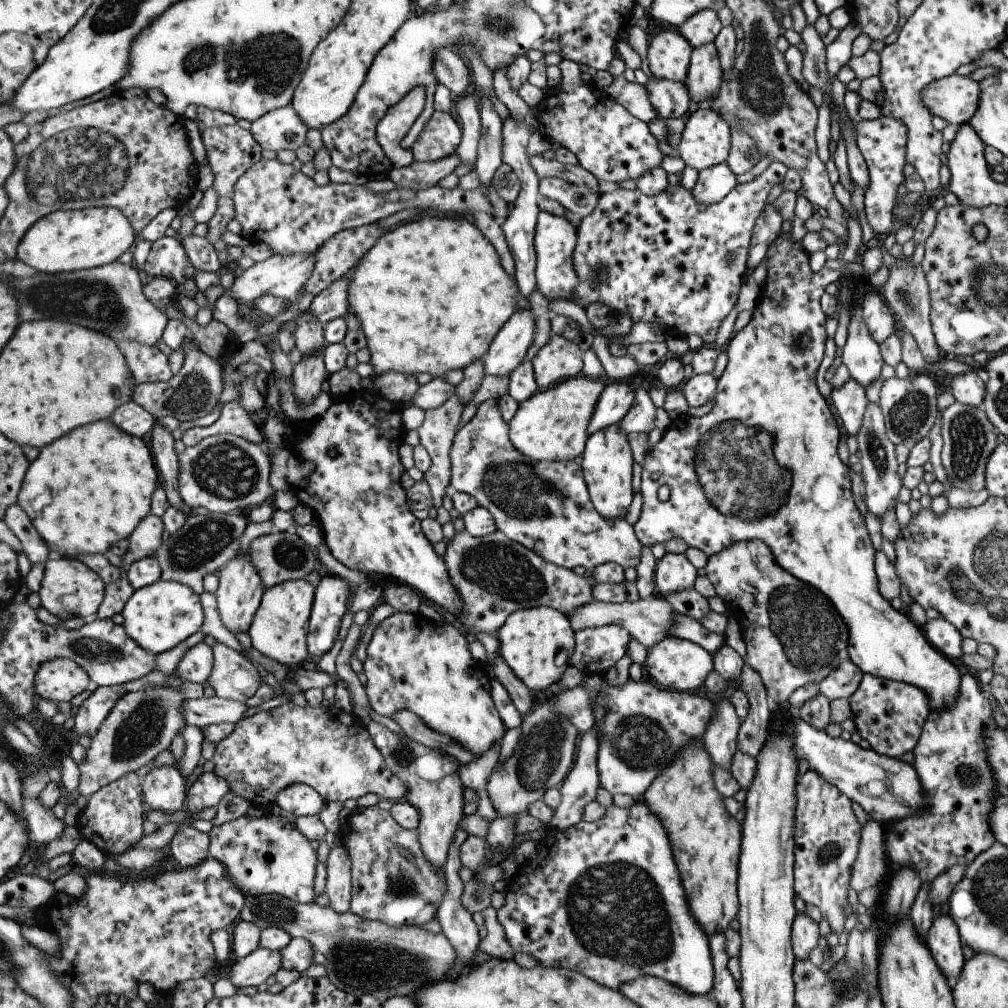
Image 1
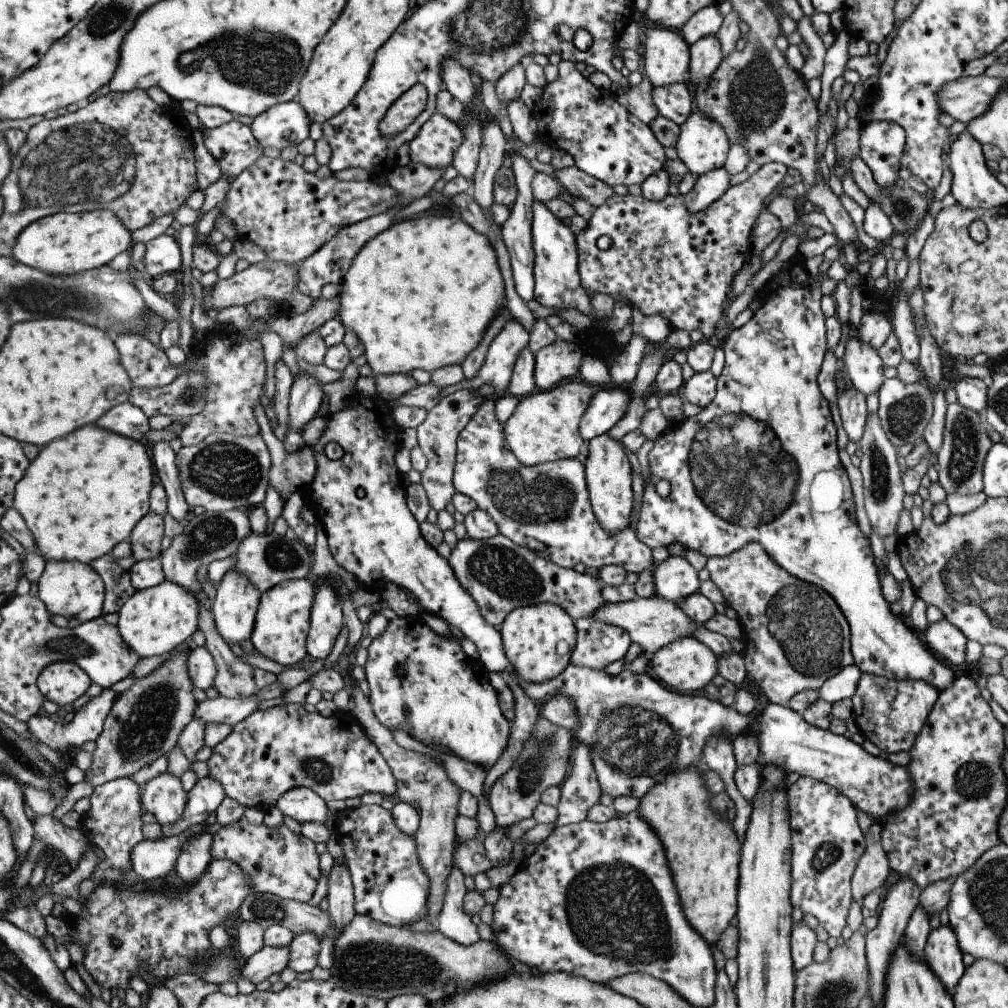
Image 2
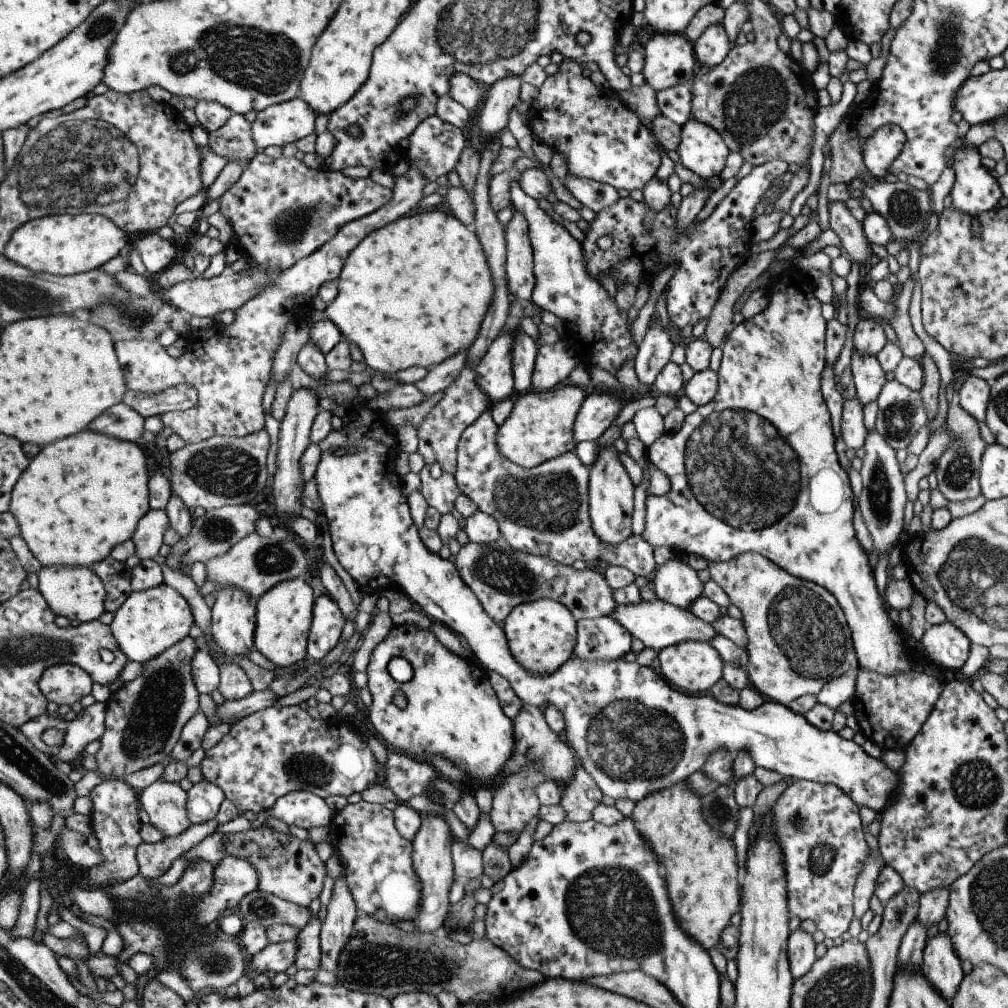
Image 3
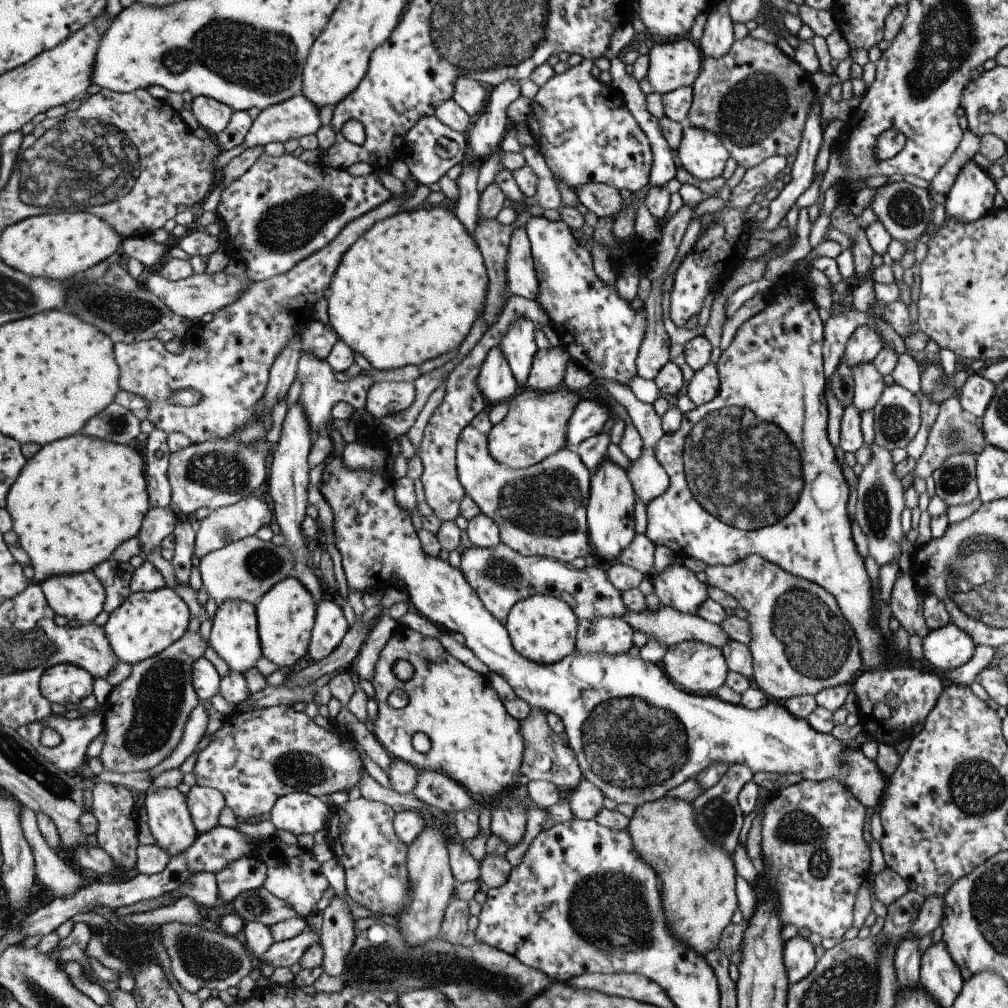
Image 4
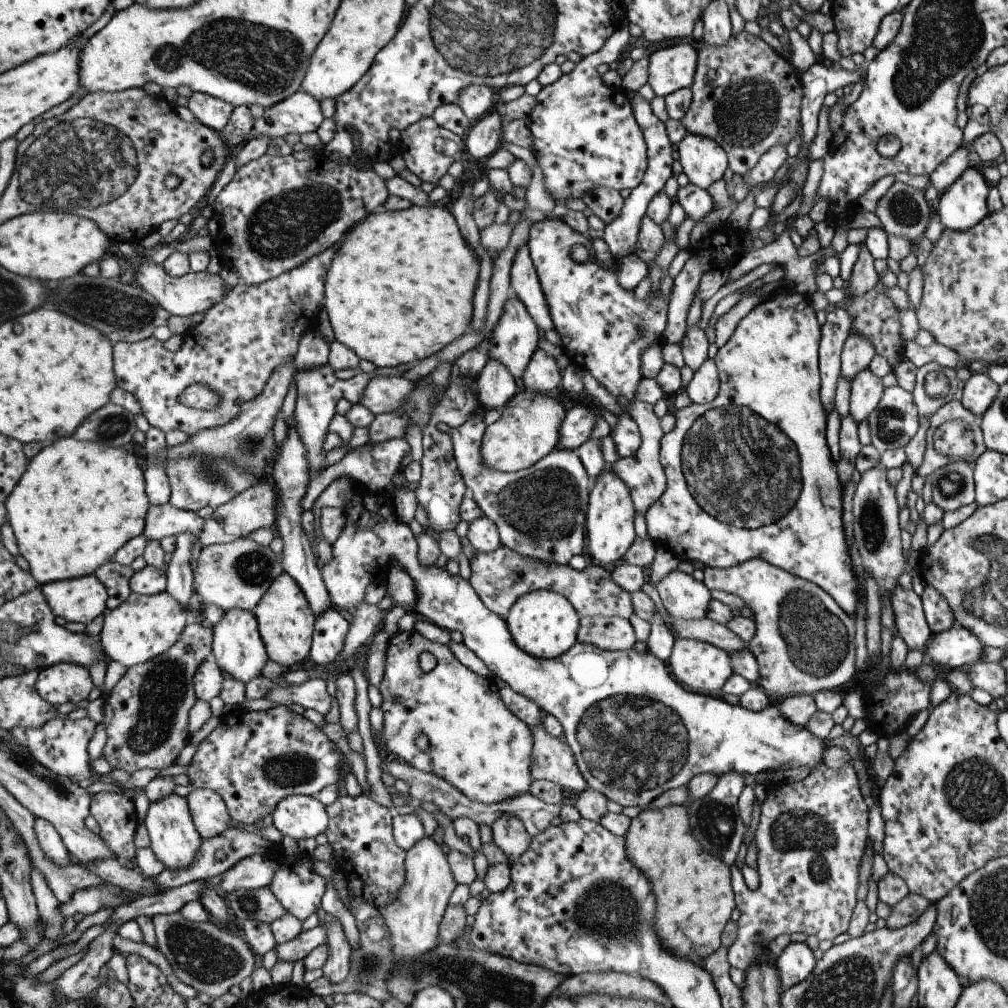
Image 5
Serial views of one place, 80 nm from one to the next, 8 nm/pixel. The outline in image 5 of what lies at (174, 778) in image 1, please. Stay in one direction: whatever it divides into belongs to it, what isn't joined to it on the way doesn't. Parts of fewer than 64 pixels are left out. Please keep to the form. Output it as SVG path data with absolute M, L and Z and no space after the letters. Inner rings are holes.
M174 793L165 800L150 803L144 825L148 830L153 852L165 864L165 868L185 870L187 866L196 864L204 846L204 839L197 831L196 824L193 821L188 798L183 798L183 796Z

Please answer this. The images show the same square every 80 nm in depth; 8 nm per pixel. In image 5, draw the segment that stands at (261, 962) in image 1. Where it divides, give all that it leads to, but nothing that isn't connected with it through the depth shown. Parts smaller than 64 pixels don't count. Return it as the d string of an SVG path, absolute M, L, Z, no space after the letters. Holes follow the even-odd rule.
M323 925L303 932L291 942L278 944L275 948L279 960L285 962L297 962L309 956L313 950L327 944L329 932Z

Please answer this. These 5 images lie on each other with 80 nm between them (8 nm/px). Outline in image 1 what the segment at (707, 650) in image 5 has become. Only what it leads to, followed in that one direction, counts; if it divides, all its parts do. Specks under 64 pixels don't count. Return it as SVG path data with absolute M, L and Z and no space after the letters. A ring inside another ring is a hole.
M667 635L646 649L646 657L641 665L646 678L655 686L684 693L697 690L703 684L705 676L712 669L712 655L695 643Z

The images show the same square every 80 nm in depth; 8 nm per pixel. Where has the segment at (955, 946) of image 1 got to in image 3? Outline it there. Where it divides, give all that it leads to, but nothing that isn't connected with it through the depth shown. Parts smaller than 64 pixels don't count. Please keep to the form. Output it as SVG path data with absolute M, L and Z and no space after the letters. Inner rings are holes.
M946 932L928 938L920 968L926 981L947 1001L953 998L963 978L959 958Z

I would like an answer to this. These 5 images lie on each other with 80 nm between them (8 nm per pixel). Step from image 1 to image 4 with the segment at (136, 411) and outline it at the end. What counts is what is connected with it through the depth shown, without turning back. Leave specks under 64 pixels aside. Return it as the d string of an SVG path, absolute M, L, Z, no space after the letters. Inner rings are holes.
M119 403L109 404L89 426L85 426L83 434L117 444L131 444L141 434L141 419Z

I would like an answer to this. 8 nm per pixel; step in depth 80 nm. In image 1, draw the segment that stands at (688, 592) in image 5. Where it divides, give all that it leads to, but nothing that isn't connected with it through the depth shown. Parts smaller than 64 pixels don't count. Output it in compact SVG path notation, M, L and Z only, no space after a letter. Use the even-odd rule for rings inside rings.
M666 552L656 560L654 568L655 593L661 597L665 593L690 589L693 586L697 569L683 553Z

